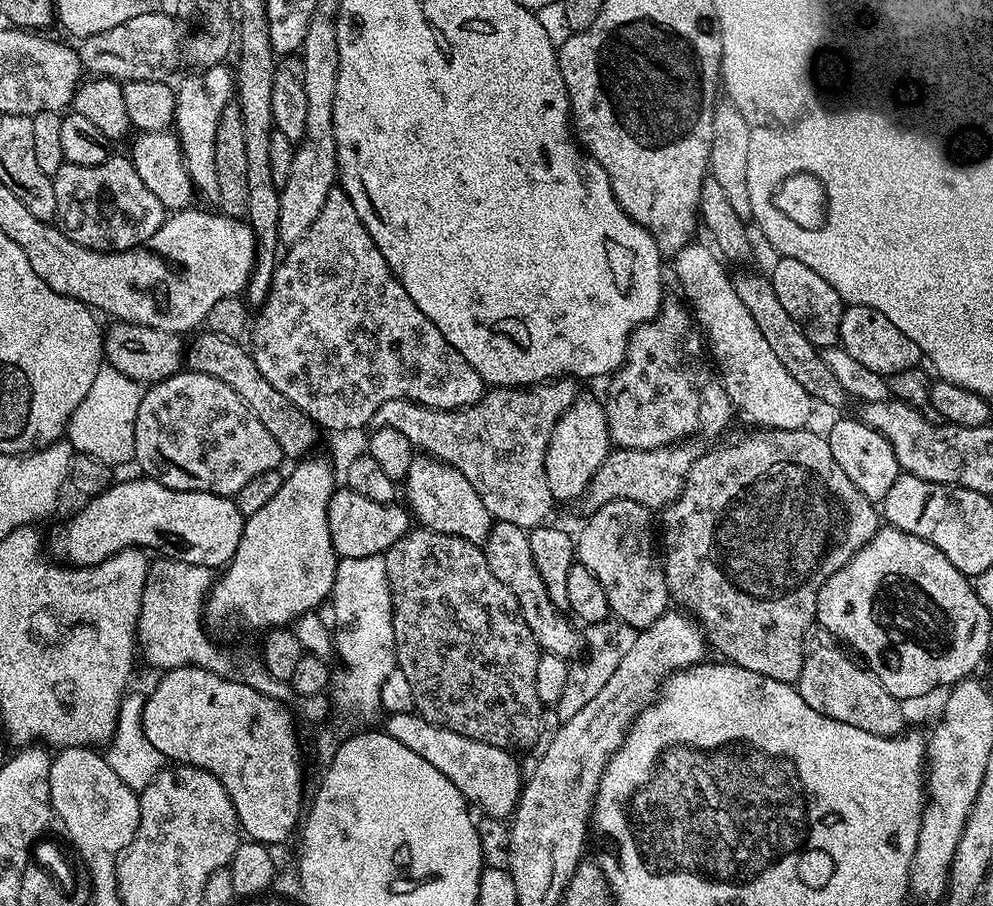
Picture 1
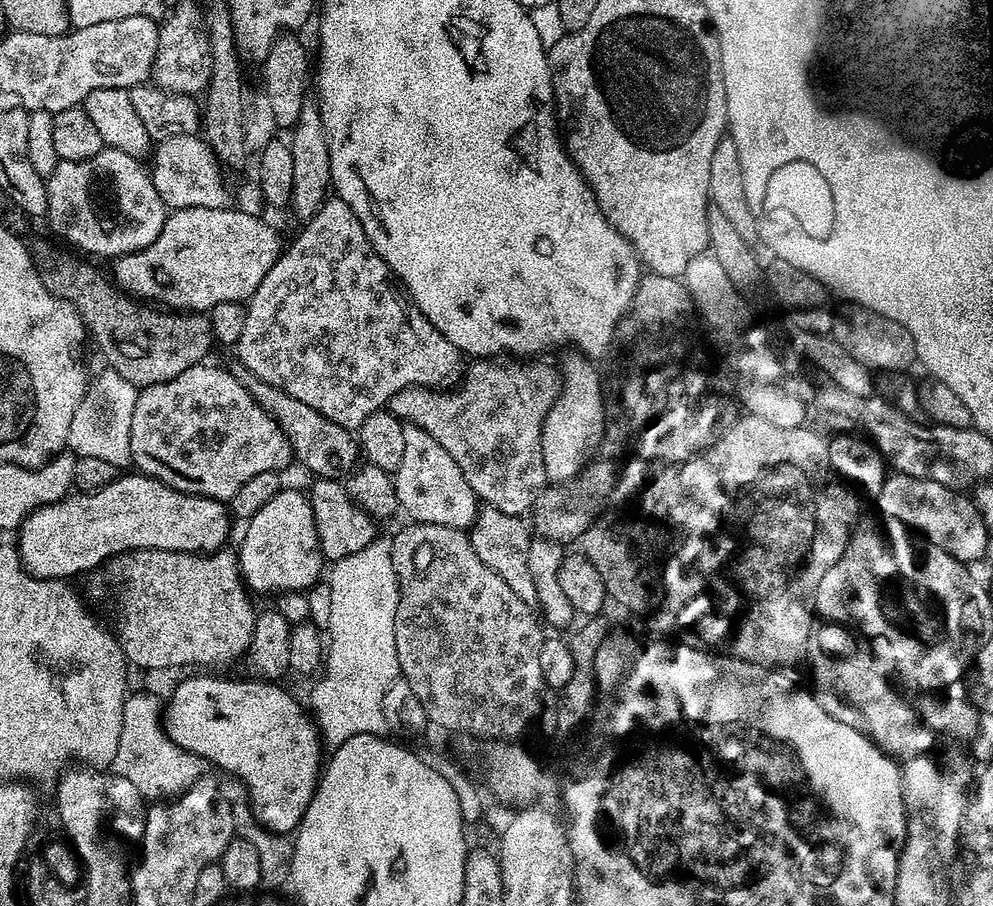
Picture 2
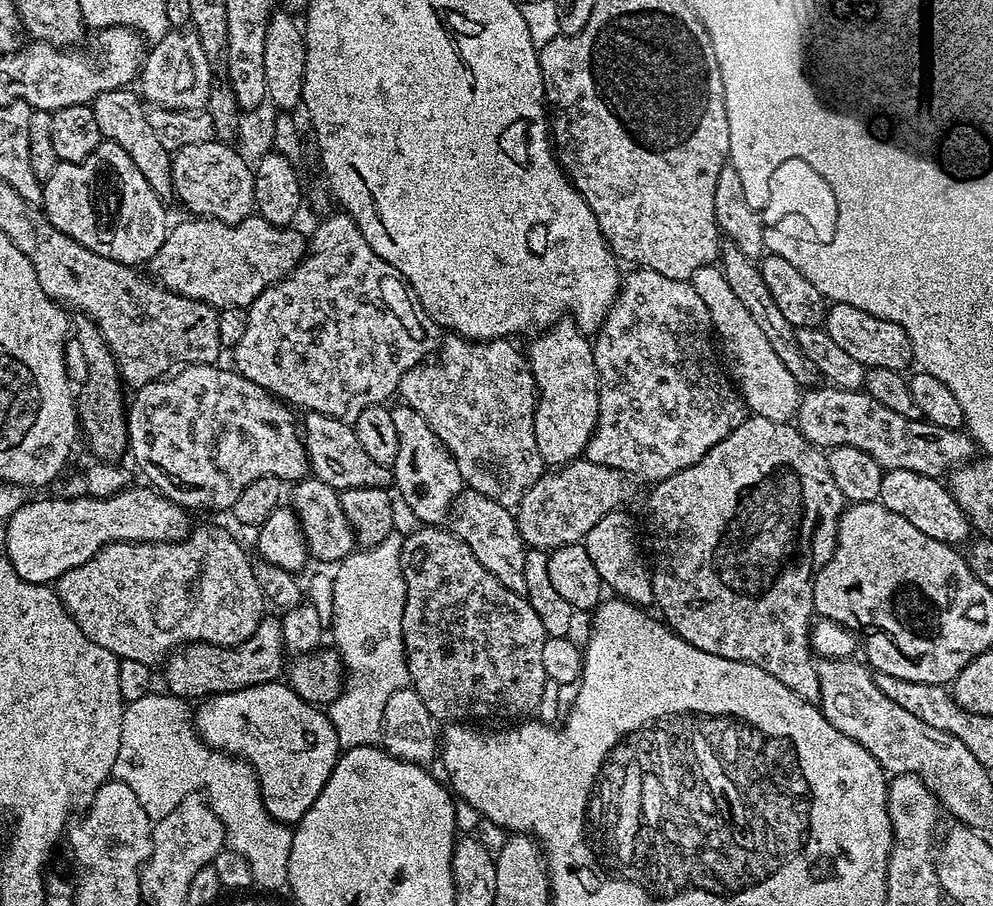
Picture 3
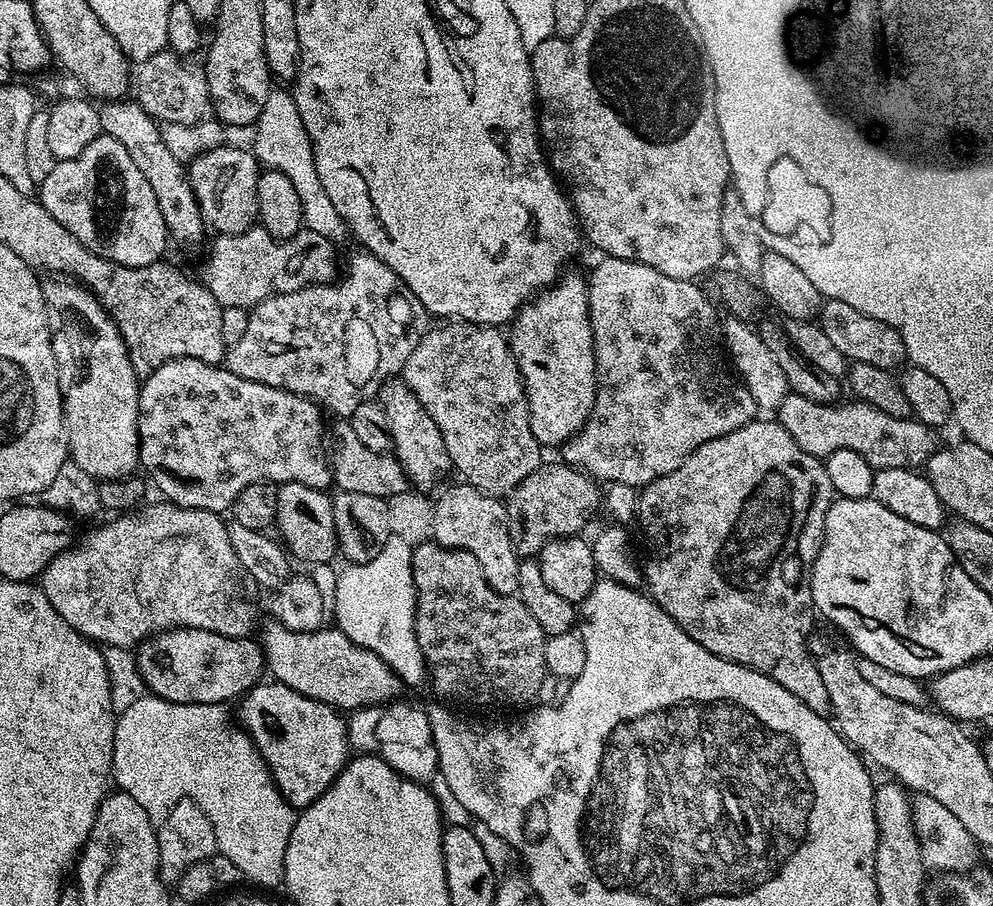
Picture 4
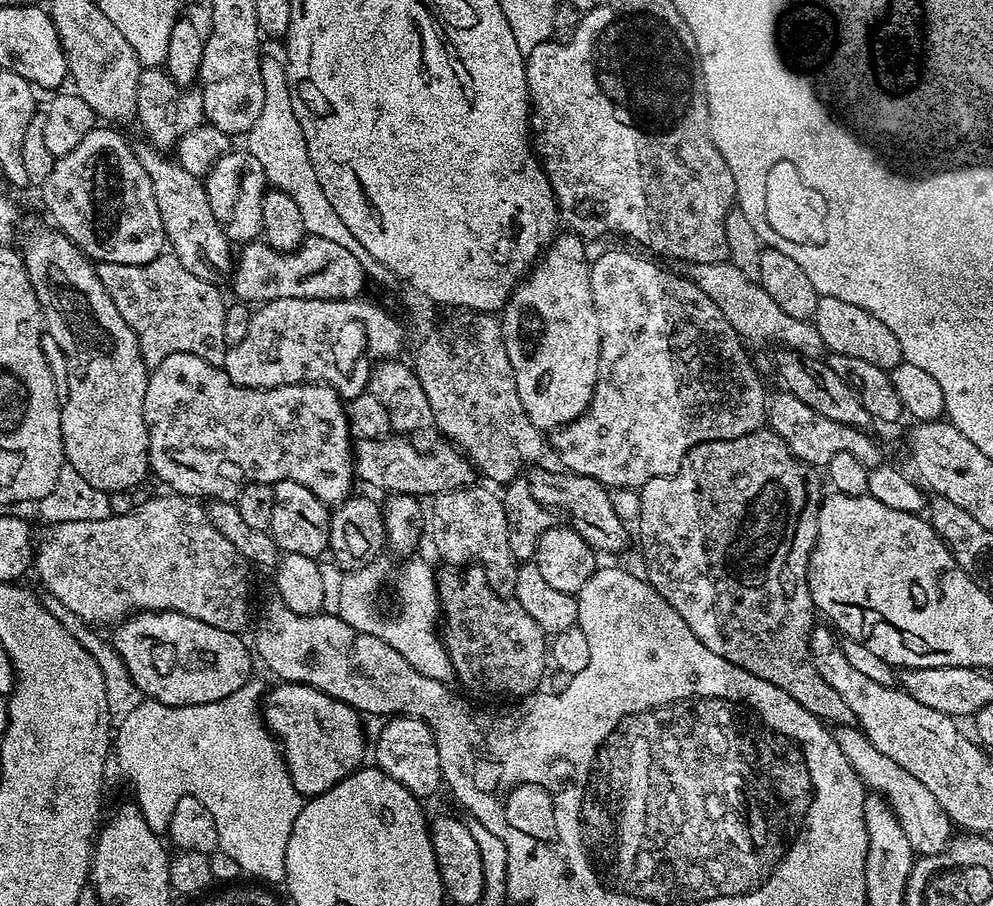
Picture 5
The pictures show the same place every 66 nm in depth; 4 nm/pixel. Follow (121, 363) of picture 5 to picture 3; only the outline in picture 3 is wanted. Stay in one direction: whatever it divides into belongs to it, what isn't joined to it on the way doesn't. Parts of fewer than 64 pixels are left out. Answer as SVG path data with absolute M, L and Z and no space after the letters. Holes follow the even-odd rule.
M80 318L77 324L75 321L64 344L64 361L68 367L69 377L78 385L76 418L83 443L84 440L88 443L88 448L97 461L119 461L121 459L119 456L128 452L125 389L122 387L116 359L110 354L94 321L87 318Z

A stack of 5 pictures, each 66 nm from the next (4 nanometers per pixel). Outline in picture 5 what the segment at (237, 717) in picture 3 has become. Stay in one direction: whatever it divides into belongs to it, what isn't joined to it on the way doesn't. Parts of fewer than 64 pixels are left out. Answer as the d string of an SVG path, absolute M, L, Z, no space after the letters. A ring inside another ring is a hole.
M309 684L277 685L263 697L264 723L284 747L284 760L293 786L304 798L320 796L365 763L361 713Z

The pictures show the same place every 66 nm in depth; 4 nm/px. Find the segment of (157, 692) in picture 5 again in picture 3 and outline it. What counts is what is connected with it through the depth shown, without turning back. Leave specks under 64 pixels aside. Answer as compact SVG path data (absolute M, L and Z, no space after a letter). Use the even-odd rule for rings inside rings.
M265 615L253 636L238 645L224 647L204 643L185 644L163 661L167 691L173 696L207 698L223 692L237 692L250 686L279 681L286 672L286 647L277 617Z

